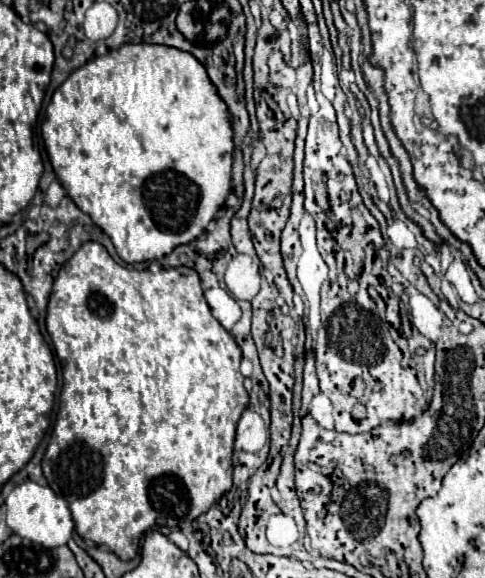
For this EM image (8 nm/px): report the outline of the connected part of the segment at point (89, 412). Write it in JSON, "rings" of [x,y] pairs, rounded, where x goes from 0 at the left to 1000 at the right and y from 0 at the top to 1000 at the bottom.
{"rings":[[[177,417],[124,465],[109,490],[95,542],[95,569],[103,576],[115,618],[128,631],[128,680],[120,728],[107,742],[103,766],[87,794],[87,815],[99,843],[140,867],[157,922],[169,933],[186,933],[198,943],[223,946],[252,971],[280,960],[289,929],[318,908],[375,912],[392,908],[408,891],[425,888],[466,849],[478,843],[478,777],[482,749],[495,715],[511,704],[511,680],[503,673],[503,649],[495,645],[495,600],[482,583],[441,552],[412,497],[412,479],[390,462],[332,464],[326,471],[278,465],[274,458],[247,458],[223,441],[223,434],[198,420]]]}

